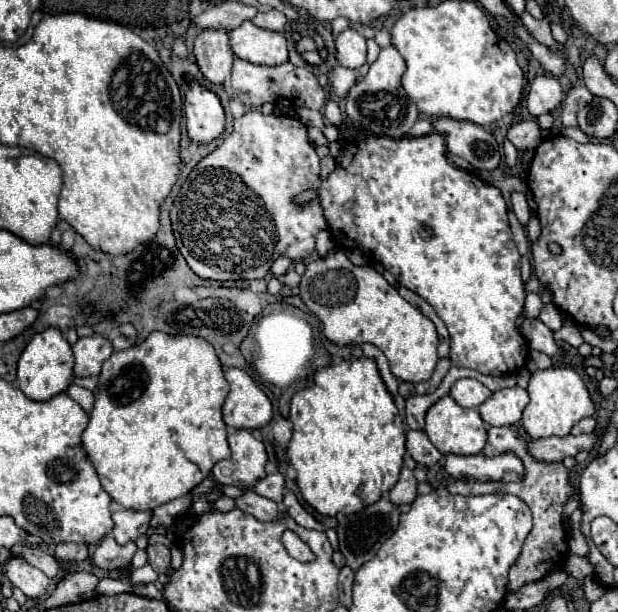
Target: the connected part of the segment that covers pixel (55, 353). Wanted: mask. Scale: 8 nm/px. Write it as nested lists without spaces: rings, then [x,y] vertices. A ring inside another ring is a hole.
[[[49,327],[41,333],[35,333],[27,347],[23,349],[19,363],[17,363],[17,383],[19,389],[33,401],[47,401],[53,395],[65,391],[73,383],[73,351],[71,345],[65,341],[59,329]]]

